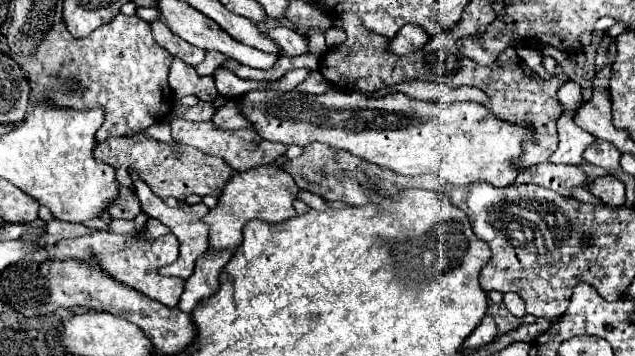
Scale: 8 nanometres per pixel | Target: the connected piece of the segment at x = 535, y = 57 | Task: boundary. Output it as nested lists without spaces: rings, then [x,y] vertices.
[[[519,48],[519,50],[517,50],[517,56],[519,56],[519,58],[523,58],[525,62],[529,62],[529,66],[531,66],[535,72],[539,72],[545,80],[549,80],[549,78],[551,78],[551,74],[547,74],[547,72],[545,72],[545,68],[541,66],[541,52],[537,52],[537,50],[533,50],[533,52],[531,52],[529,48]]]

